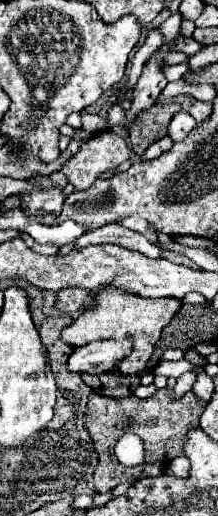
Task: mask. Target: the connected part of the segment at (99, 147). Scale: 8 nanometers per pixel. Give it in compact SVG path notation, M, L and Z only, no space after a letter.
M103 130L93 134L93 138L63 166L61 172L65 172L77 190L89 188L101 172L117 168L121 162L127 162L131 154L133 152L123 138L111 130Z

